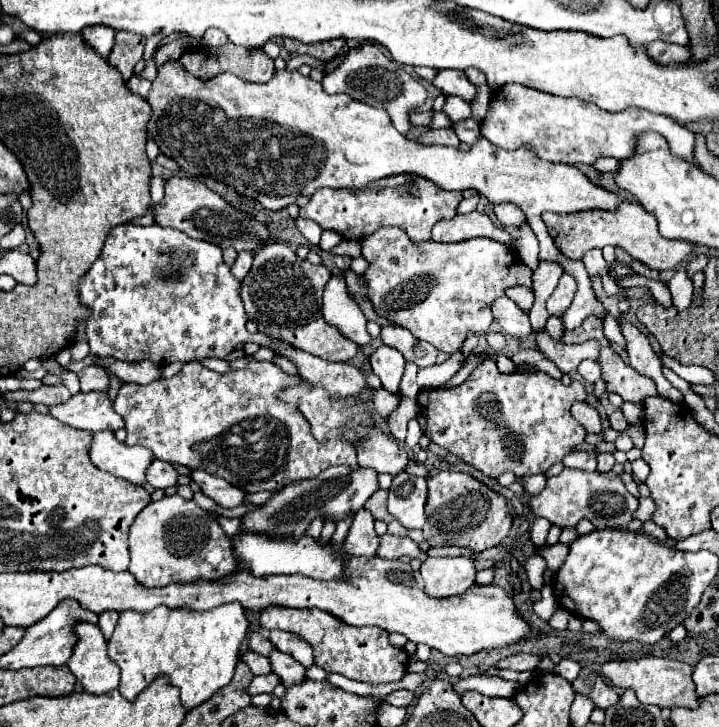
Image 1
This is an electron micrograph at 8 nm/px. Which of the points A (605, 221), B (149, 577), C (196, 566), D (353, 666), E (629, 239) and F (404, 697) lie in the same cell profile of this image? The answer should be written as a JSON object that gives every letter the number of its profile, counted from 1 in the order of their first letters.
{"A":1,"B":2,"C":2,"D":3,"E":1,"F":4}

